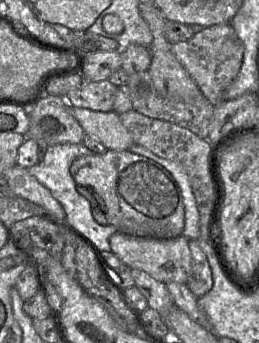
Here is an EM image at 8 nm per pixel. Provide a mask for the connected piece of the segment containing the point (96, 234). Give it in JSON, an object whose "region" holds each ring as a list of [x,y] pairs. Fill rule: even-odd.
{"region":[[[61,143],[49,145],[43,158],[35,165],[28,168],[41,184],[48,188],[52,195],[61,203],[66,213],[66,223],[74,227],[75,231],[87,241],[95,245],[100,252],[111,252],[109,239],[119,231],[112,225],[101,225],[93,217],[91,203],[77,190],[77,184],[71,172],[70,165],[77,157],[92,154],[83,144]]]}

